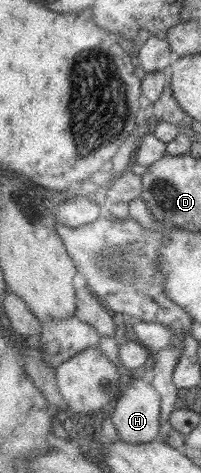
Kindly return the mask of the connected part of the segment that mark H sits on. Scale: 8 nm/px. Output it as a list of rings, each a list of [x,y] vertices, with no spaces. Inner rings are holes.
[[[132,378],[111,415],[119,440],[130,444],[155,441],[160,431],[160,398],[149,382]]]

